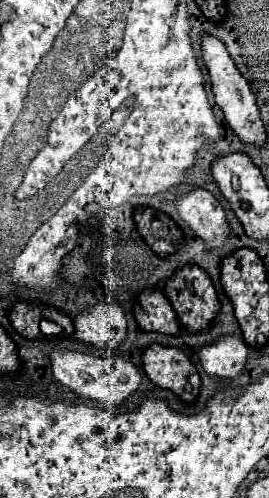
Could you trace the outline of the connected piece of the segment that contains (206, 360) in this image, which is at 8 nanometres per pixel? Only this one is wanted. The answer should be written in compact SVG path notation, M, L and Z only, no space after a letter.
M220 337L214 345L200 349L200 361L210 377L236 379L246 365L248 347L240 337Z

